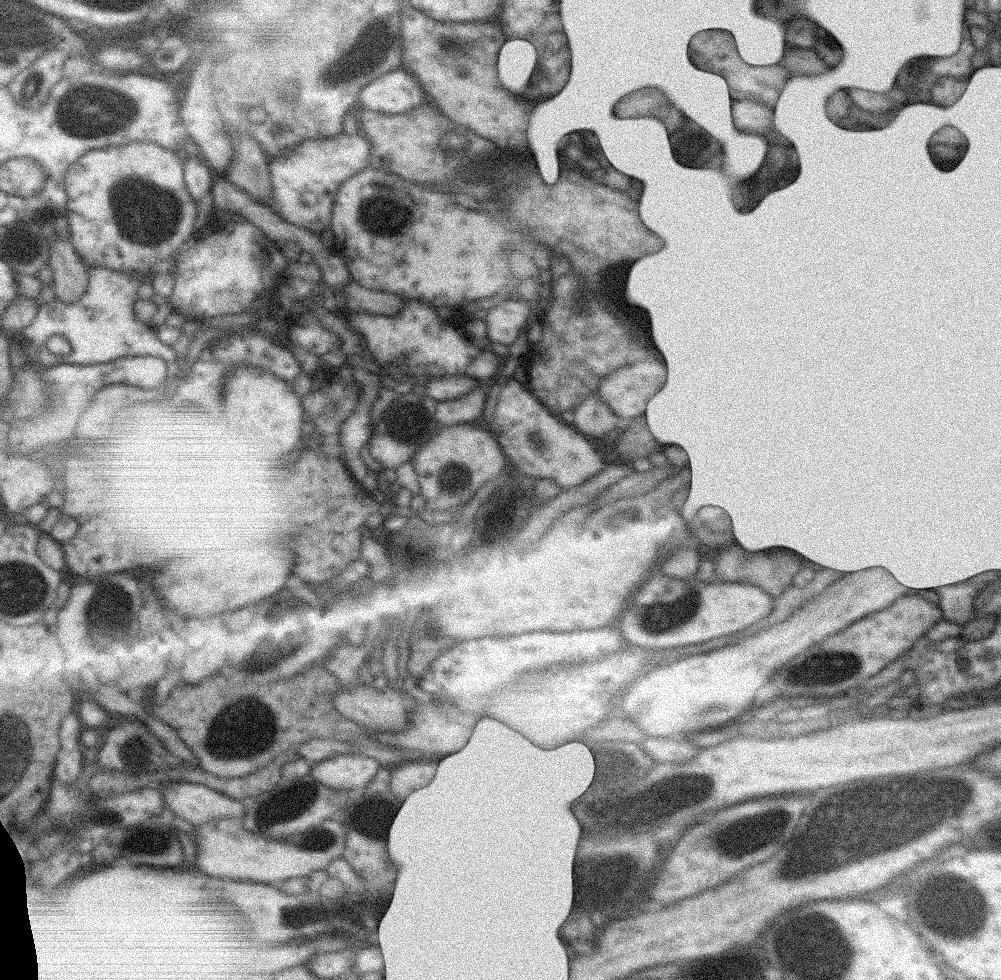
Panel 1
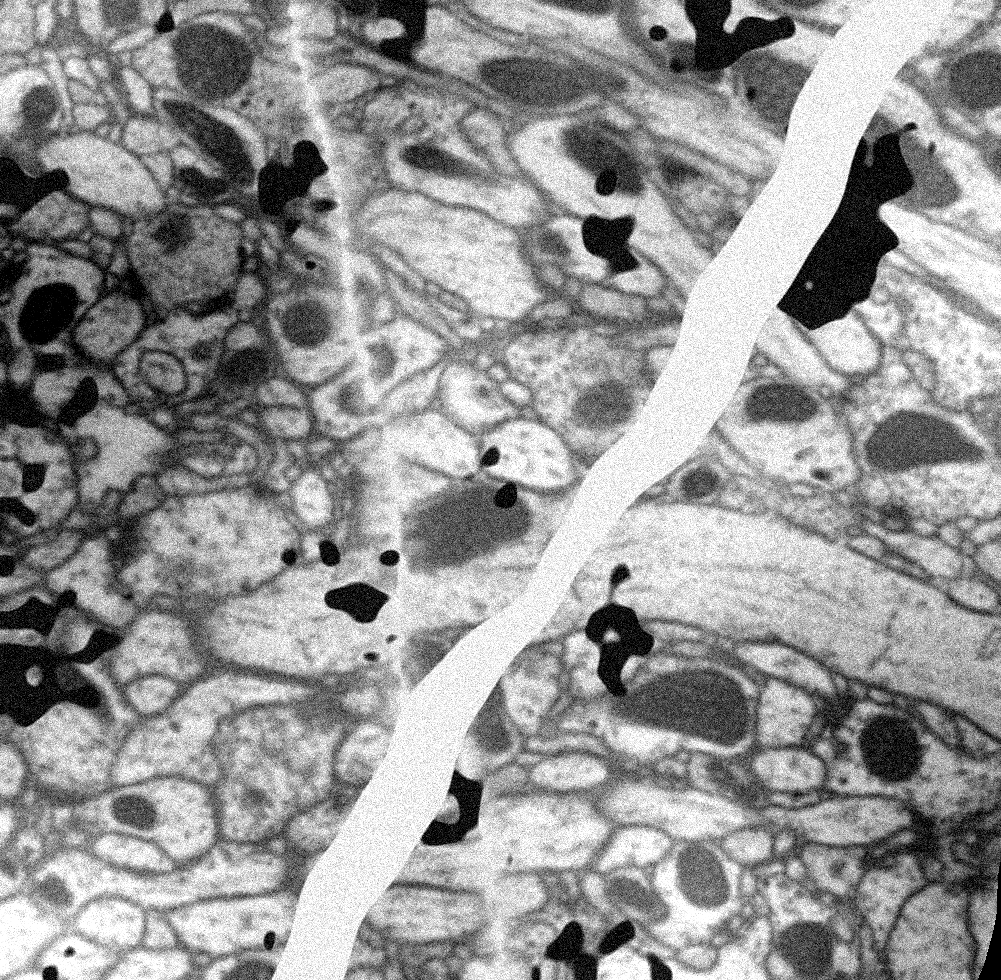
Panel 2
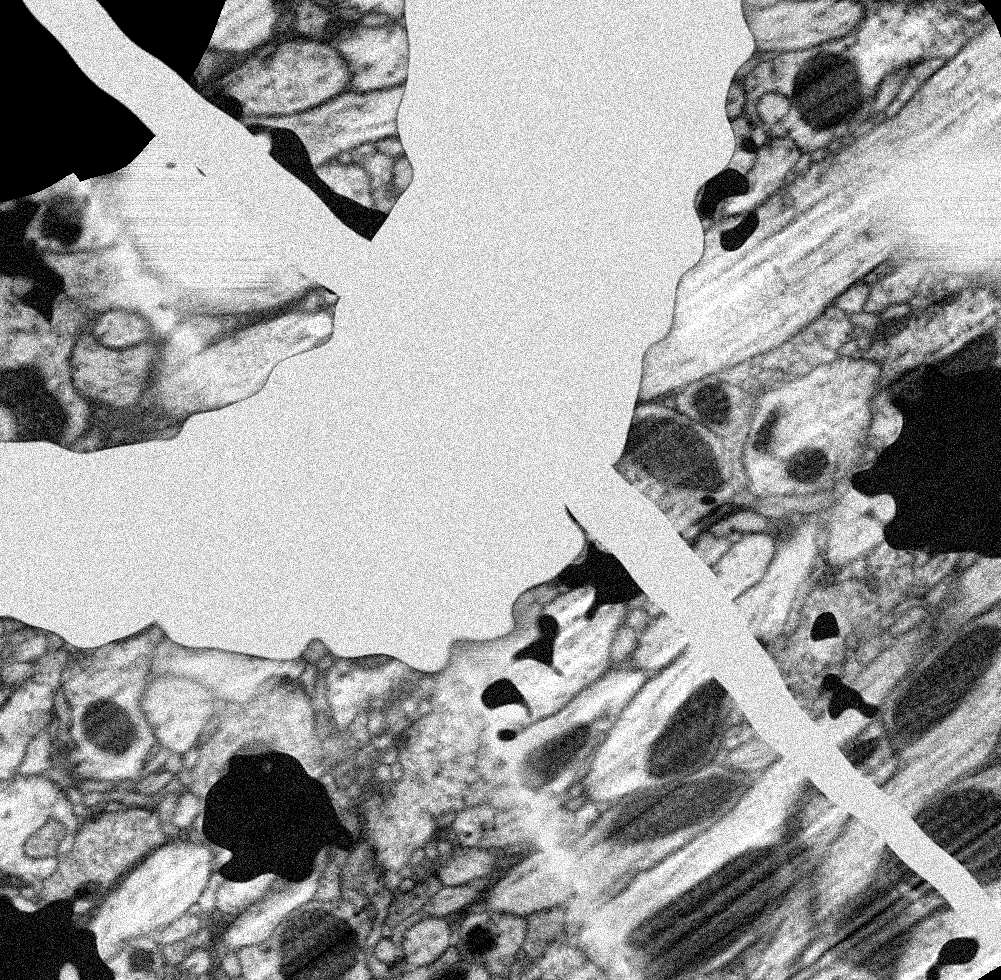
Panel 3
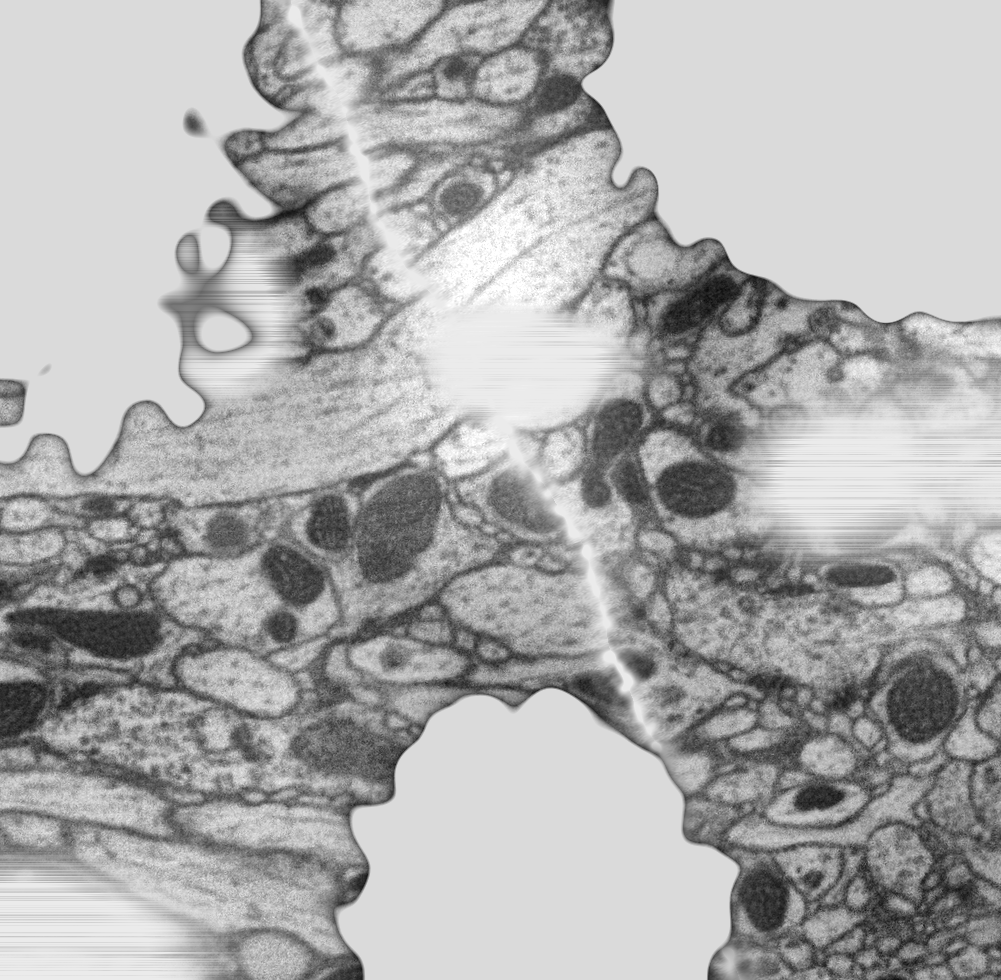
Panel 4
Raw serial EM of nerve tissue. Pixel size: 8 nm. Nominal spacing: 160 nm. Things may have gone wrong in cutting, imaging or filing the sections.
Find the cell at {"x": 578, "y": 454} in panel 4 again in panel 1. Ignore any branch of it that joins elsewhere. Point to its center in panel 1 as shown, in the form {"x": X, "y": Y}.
{"x": 592, "y": 419}

